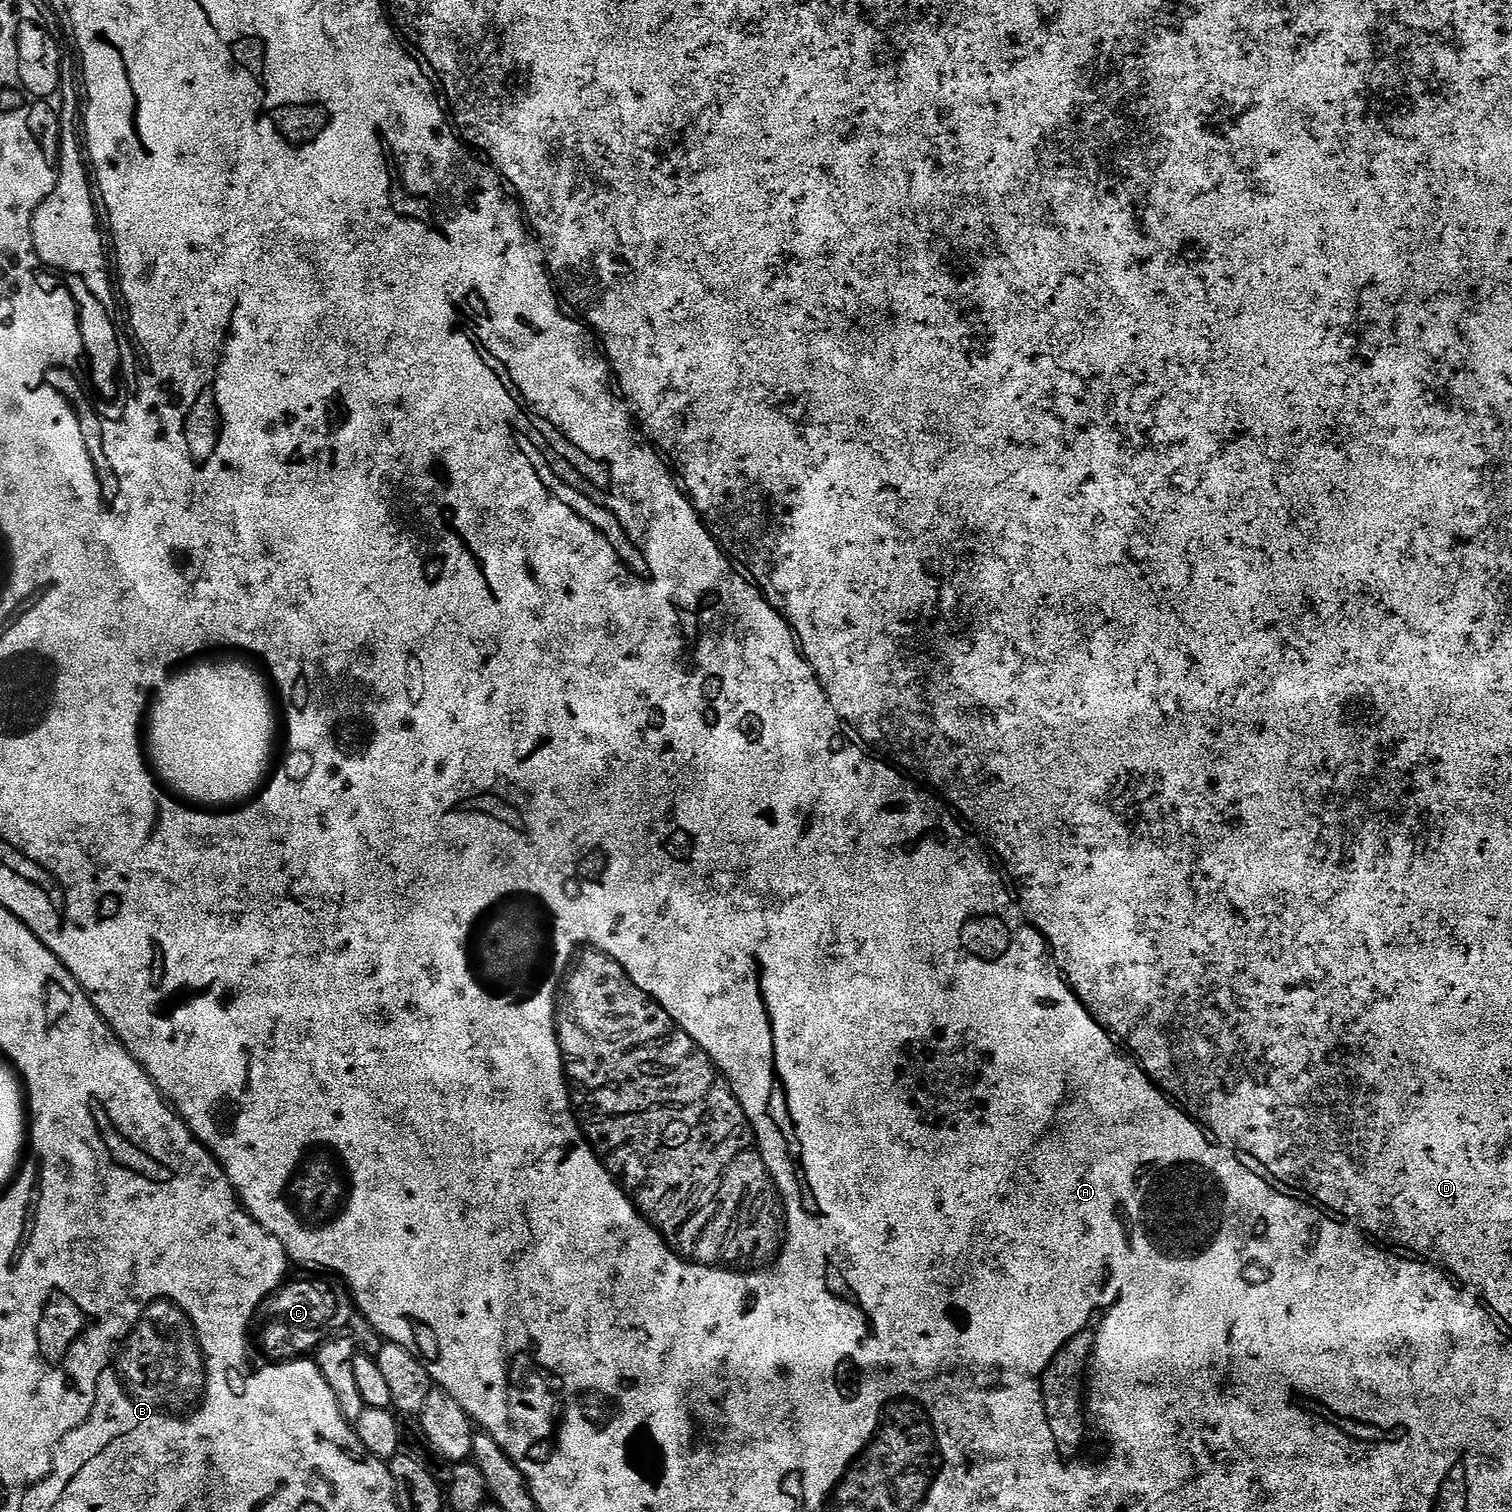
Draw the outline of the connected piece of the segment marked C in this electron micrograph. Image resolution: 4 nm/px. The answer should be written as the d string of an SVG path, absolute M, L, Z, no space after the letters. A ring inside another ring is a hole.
M300 1266L289 1271L273 1292L265 1298L263 1308L257 1309L250 1325L250 1336L258 1347L264 1351L264 1360L268 1362L287 1362L303 1357L320 1347L326 1340L343 1333L351 1325L354 1315L352 1293L341 1277L326 1268Z

